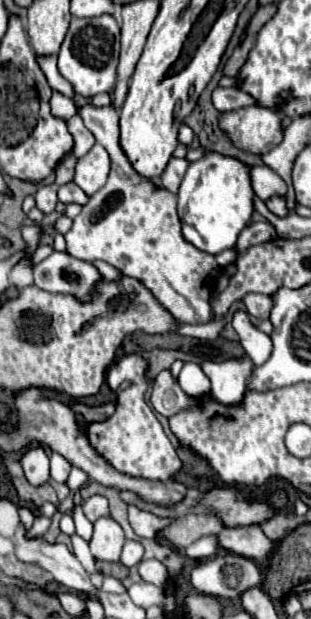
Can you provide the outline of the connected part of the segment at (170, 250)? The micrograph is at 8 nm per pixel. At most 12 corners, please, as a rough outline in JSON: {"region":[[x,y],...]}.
{"region":[[78,105],[112,169],[66,253],[140,279],[208,323],[218,255],[182,237],[176,197],[118,147],[114,107]]}

